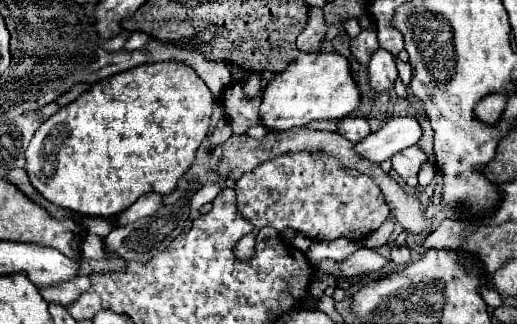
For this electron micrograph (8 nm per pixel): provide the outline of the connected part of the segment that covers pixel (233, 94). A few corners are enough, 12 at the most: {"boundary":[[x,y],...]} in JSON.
{"boundary":[[243,82],[221,94],[225,118],[233,134],[261,124],[263,92],[249,98]]}

